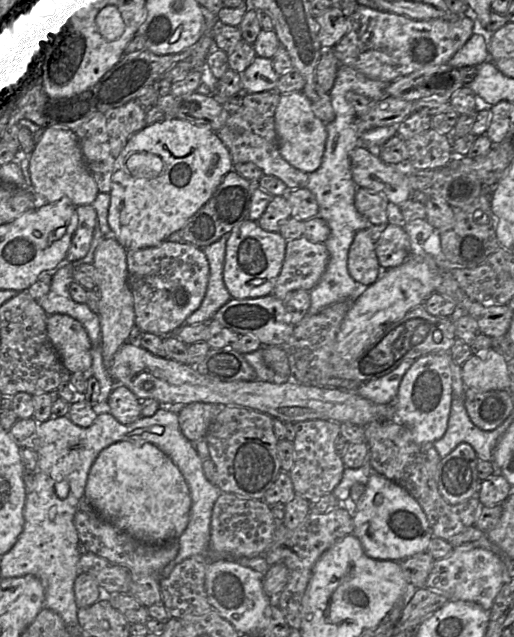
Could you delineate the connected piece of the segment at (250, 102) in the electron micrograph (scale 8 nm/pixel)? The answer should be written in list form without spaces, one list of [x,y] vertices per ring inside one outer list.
[[[276,87],[247,93],[241,107],[236,112],[230,113],[224,126],[217,131],[217,135],[228,148],[234,164],[252,162],[261,168],[264,174],[281,179],[289,190],[305,188],[308,183],[308,174],[293,167],[279,153],[275,111],[280,97],[281,93]]]

